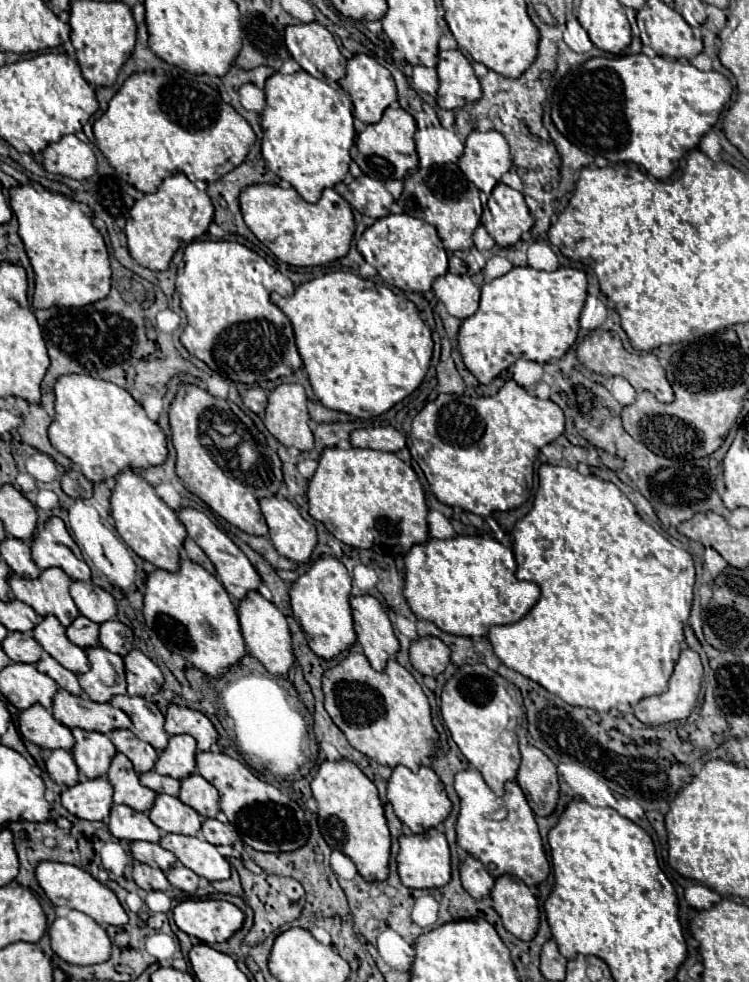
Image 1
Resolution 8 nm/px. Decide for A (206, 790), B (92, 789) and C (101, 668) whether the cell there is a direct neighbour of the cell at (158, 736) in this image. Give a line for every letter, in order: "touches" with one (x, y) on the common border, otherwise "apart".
A: apart
B: apart
C: touches (115, 696)

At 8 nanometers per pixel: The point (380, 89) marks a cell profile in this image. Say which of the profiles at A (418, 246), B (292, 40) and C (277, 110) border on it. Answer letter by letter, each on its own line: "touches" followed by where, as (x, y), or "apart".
A: apart
B: touches (345, 72)
C: touches (349, 96)

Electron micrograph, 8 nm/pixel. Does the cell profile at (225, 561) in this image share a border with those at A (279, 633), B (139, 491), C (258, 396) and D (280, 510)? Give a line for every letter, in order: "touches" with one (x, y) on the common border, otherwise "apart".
A: touches (247, 592)
B: touches (182, 523)
C: apart
D: apart

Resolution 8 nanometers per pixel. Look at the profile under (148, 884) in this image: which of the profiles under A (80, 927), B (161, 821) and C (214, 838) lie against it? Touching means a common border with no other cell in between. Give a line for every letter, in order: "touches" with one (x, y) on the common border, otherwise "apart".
A: apart
B: apart
C: apart

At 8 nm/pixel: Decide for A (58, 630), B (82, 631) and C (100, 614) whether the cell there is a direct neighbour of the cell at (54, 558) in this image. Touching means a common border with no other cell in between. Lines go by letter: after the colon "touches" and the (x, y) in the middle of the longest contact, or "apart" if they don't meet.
A: apart
B: apart
C: touches (80, 581)

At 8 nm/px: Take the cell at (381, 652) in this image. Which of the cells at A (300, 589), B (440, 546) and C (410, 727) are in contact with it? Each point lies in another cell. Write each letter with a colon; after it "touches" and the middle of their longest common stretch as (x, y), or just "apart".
A: touches (352, 619)
B: apart
C: touches (372, 666)

